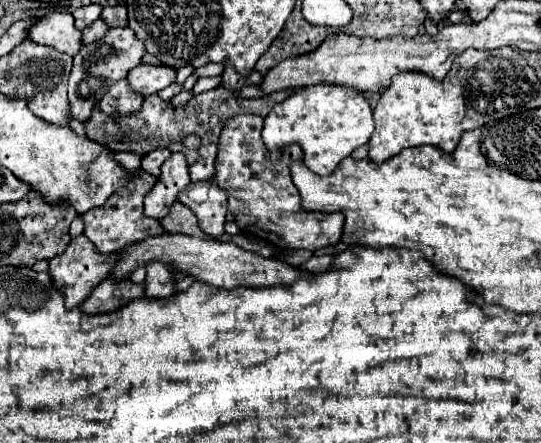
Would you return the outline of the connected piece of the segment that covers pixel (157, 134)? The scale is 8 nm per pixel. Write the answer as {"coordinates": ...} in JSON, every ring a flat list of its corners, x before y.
{"coordinates":[[214,88,208,92,202,92,198,96,194,96,192,102,188,102,184,108,176,108,170,102,164,102,162,98,158,98,156,94,146,96,142,102,142,108,136,114,104,114,98,104,96,108,92,108,92,116,88,118,88,122,84,122,86,134,94,140,98,140,102,146,116,150,116,152,136,152,140,156,156,150,156,148,168,148,172,142,182,142,186,136,196,134,200,136,200,148,198,154,202,160,196,160,188,172,192,180,210,180,214,176,214,158,216,158,216,150,212,148,216,138,218,138,218,124,222,120,228,120,228,116,234,114,242,114,242,112,250,112,250,114,258,114,258,116,266,116,270,112,270,108,278,102,282,102,290,92,276,92,270,96,264,96,260,100,252,98,252,100,238,100,230,90,226,88]]}

